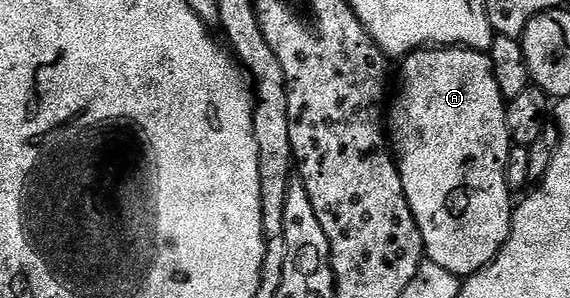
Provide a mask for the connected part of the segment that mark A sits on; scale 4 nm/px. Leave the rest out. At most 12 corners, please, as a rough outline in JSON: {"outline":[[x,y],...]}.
{"outline":[[487,52],[403,58],[386,113],[427,260],[466,279],[512,230]]}

